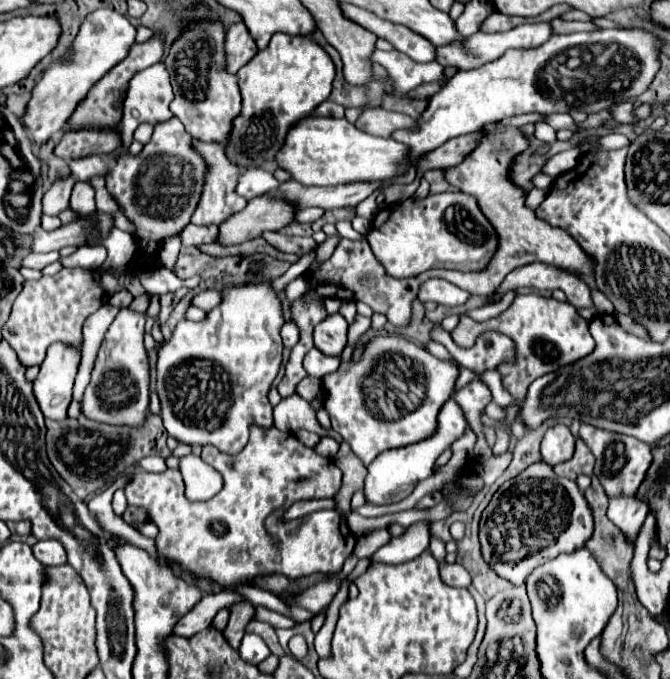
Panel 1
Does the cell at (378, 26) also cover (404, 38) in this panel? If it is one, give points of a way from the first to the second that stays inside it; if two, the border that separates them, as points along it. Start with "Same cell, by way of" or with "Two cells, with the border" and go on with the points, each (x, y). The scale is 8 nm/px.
Same cell, by way of (392, 36)

